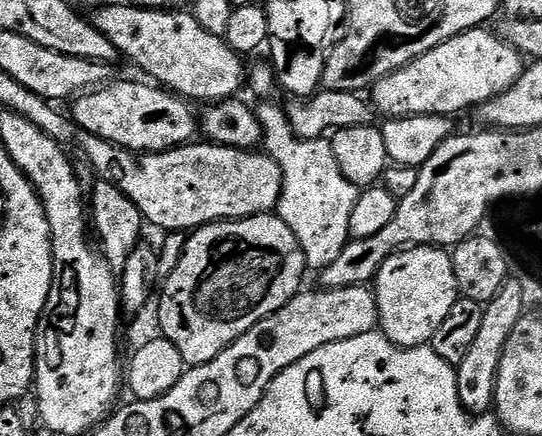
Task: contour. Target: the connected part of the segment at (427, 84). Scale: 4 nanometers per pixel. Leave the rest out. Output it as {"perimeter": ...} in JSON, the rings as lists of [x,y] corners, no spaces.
{"perimeter":[[[480,28],[461,32],[425,52],[417,60],[405,64],[400,70],[385,75],[369,90],[369,102],[384,119],[403,118],[417,114],[443,114],[459,116],[462,110],[478,108],[484,102],[500,98],[522,75],[525,69],[525,59],[519,51],[500,38],[498,33],[490,29]]]}

